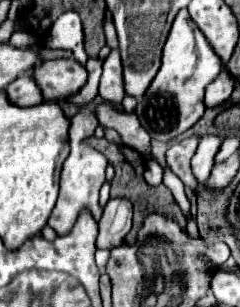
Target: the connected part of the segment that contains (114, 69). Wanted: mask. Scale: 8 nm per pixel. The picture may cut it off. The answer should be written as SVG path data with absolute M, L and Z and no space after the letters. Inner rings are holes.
M118 48L112 50L108 54L108 58L104 60L104 72L102 72L102 80L100 80L100 96L108 102L122 102L122 98L126 96Z

